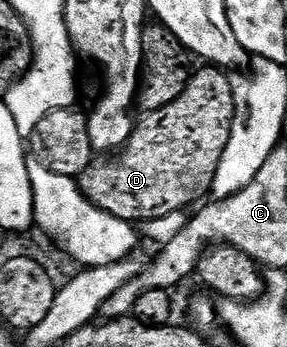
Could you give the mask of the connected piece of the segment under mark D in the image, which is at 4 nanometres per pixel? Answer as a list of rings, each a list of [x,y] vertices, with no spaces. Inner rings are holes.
[[[205,65],[202,68],[202,71],[194,70],[190,74],[187,89],[183,89],[183,93],[179,93],[171,105],[163,105],[163,109],[140,116],[129,140],[112,158],[94,158],[79,176],[81,192],[90,202],[112,217],[140,225],[147,219],[176,216],[184,207],[197,202],[200,204],[212,192],[219,161],[223,161],[223,149],[227,149],[227,141],[233,136],[235,105],[232,78],[220,67]]]

